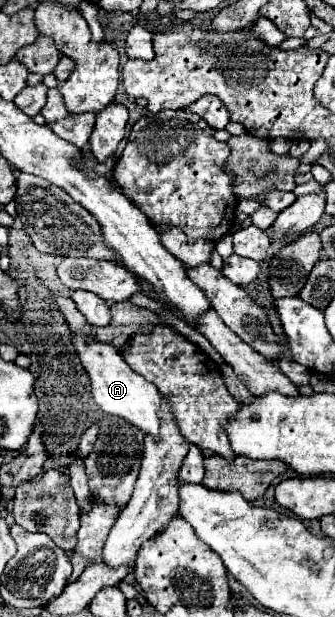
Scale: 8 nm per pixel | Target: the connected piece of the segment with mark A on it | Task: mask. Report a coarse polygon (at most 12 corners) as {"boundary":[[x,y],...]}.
{"boundary":[[73,332],[99,408],[159,438],[163,396],[115,346]]}

